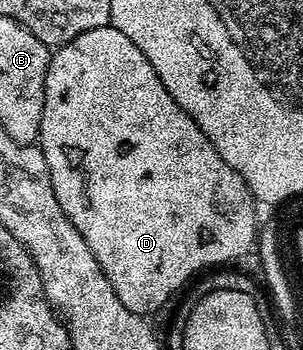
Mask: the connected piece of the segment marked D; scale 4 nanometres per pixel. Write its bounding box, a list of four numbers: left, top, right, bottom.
[38,25,257,317]

